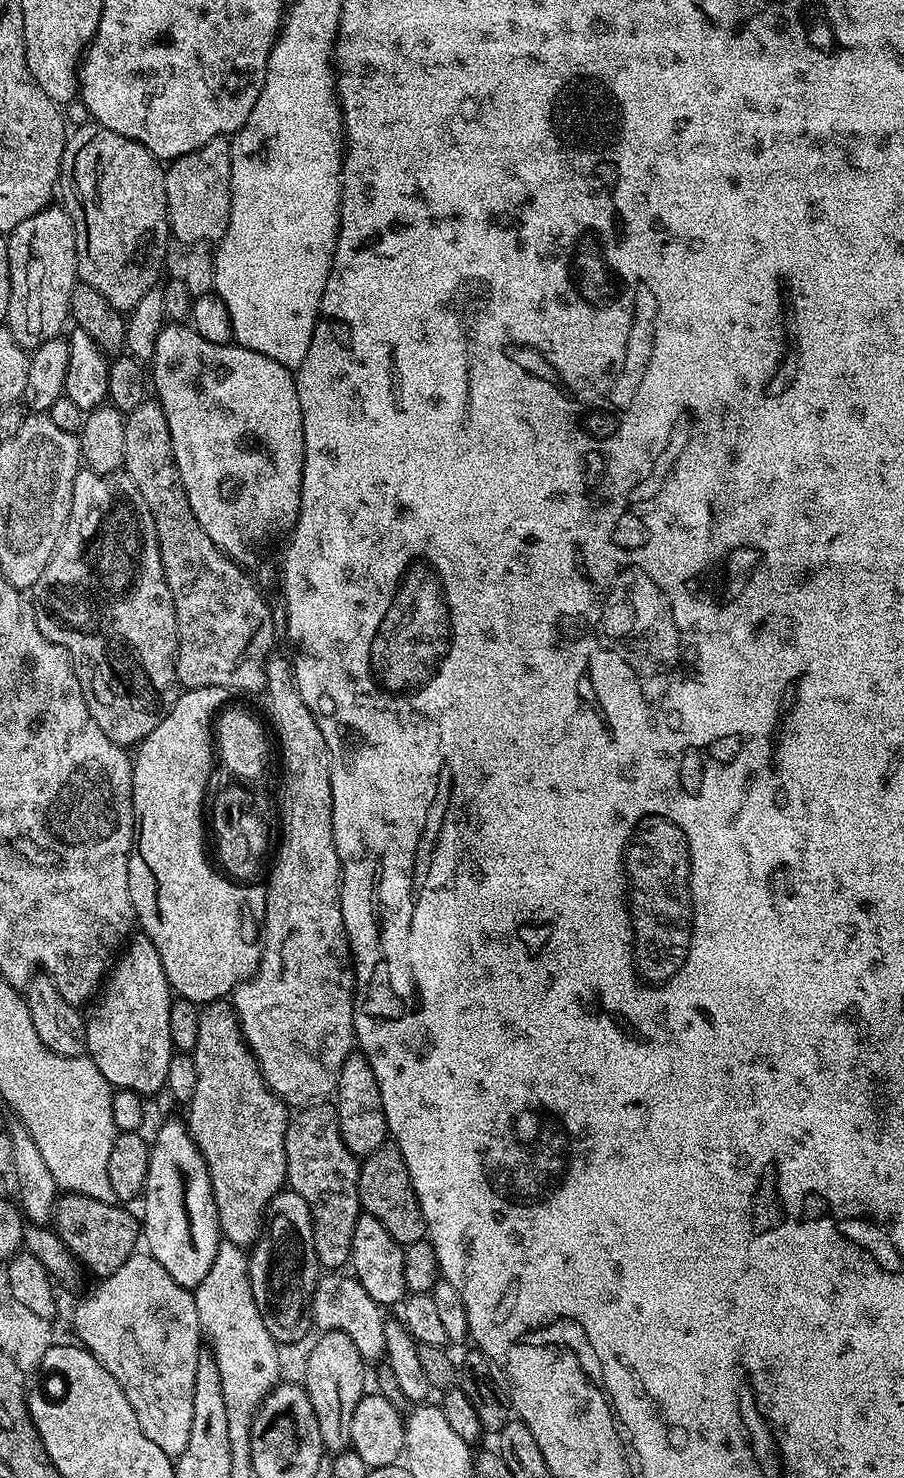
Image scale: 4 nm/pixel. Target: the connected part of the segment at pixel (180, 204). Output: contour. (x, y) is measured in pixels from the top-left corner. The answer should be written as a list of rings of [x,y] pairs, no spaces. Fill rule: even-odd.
[[[223,136],[206,142],[197,152],[186,154],[171,161],[164,174],[166,186],[166,224],[171,235],[176,236],[184,246],[204,246],[207,240],[218,242],[226,234],[230,222],[230,202],[232,201],[232,145]]]

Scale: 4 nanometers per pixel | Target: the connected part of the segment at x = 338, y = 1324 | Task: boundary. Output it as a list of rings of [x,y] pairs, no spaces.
[[[324,1274],[316,1282],[316,1289],[312,1295],[312,1318],[317,1329],[325,1332],[341,1332],[350,1338],[350,1342],[354,1342],[354,1346],[360,1351],[360,1357],[365,1362],[372,1360],[380,1360],[384,1355],[384,1322],[385,1313],[382,1314],[381,1305],[374,1302],[374,1298],[370,1298],[370,1294],[366,1294],[366,1290],[362,1290],[362,1286],[356,1281],[355,1275],[340,1276],[344,1274]]]

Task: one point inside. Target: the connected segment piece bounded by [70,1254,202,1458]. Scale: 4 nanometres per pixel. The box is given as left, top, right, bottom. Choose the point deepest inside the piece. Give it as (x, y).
(143, 1327)

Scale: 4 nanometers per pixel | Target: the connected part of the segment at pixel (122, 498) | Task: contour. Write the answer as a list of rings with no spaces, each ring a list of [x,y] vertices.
[[[81,467],[74,478],[68,525],[32,594],[30,603],[38,630],[70,654],[86,706],[94,722],[102,726],[102,734],[121,746],[139,745],[166,718],[180,697],[182,685],[176,678],[178,622],[174,598],[164,577],[154,518],[127,472],[94,472]]]

